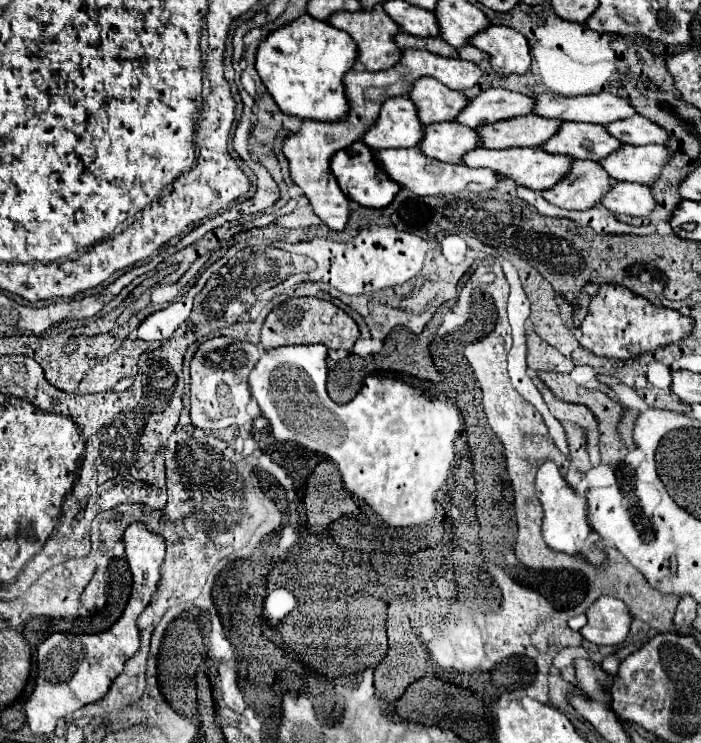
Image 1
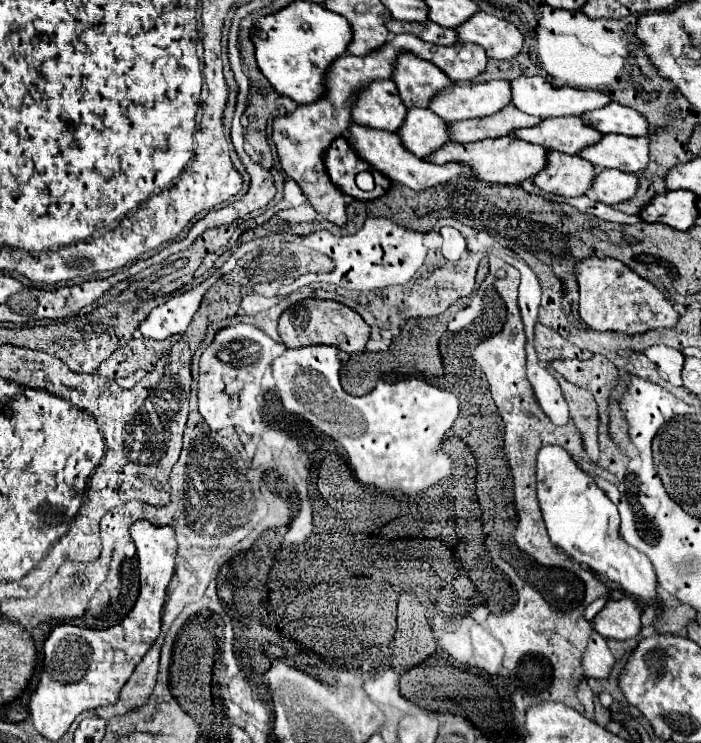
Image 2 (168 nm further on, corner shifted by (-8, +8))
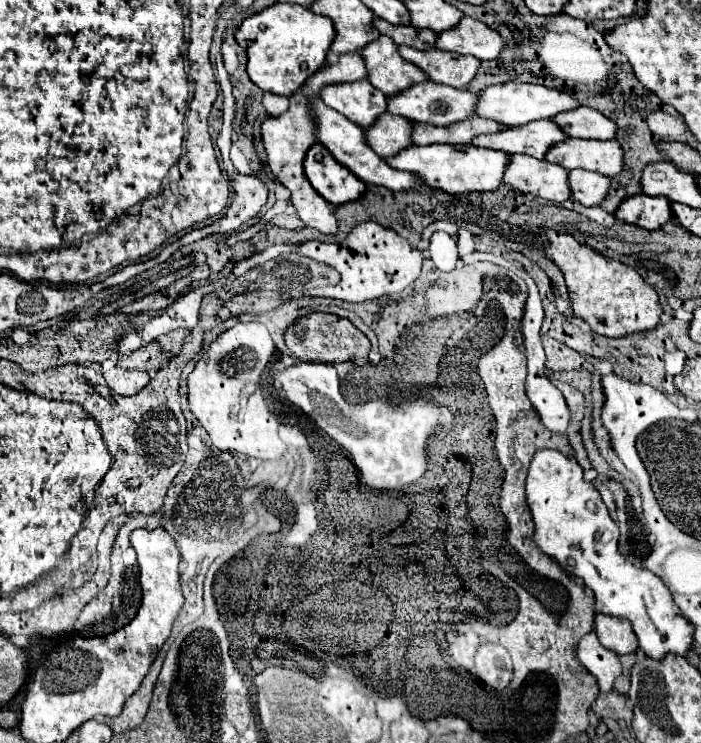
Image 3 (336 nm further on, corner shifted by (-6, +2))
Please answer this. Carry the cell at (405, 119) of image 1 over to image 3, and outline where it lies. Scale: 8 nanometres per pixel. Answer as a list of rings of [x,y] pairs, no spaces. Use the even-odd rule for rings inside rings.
[[[368,80],[324,86],[320,98],[326,106],[344,114],[350,122],[362,128],[372,126],[374,120],[386,112],[386,96]]]

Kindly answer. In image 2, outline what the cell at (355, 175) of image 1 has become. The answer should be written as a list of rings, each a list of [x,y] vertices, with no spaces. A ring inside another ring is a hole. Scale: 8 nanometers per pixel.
[[[344,136],[336,138],[330,148],[326,150],[324,156],[324,166],[330,174],[330,180],[348,196],[358,198],[358,200],[376,200],[380,196],[384,196],[384,192],[390,186],[388,176],[384,174],[374,174],[376,178],[376,188],[372,192],[364,192],[356,186],[356,174],[362,170],[368,170],[368,164],[364,164],[364,160],[360,160],[360,156],[356,156],[356,152],[352,152],[348,140]]]

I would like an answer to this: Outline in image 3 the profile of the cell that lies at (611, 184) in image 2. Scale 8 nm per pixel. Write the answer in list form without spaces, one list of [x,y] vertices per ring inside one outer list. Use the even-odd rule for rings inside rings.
[[[568,170],[570,172],[570,192],[576,202],[582,206],[598,206],[608,190],[610,190],[610,178],[586,170]]]

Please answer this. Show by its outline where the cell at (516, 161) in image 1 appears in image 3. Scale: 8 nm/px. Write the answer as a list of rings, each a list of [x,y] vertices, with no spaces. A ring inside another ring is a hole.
[[[408,146],[400,150],[394,158],[386,158],[396,170],[406,170],[416,174],[426,186],[434,190],[444,190],[448,194],[464,194],[464,192],[484,192],[496,190],[502,182],[502,174],[508,164],[508,156],[500,150],[490,148],[476,148],[476,146]]]

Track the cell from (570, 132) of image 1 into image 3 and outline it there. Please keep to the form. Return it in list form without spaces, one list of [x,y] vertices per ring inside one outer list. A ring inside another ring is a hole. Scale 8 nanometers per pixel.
[[[538,120],[518,128],[504,128],[496,134],[482,134],[474,138],[472,146],[502,150],[506,154],[520,152],[530,154],[534,158],[544,158],[546,150],[562,140],[566,140],[566,134],[558,130],[558,126],[554,126],[552,120]]]

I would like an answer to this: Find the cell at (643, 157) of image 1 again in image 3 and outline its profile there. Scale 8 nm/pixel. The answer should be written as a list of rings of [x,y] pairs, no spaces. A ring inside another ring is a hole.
[[[566,138],[546,152],[546,160],[566,170],[582,168],[604,176],[618,176],[622,170],[622,148],[616,140]]]

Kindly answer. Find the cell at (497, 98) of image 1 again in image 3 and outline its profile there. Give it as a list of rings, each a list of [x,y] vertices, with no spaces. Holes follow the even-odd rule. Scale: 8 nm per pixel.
[[[424,80],[420,84],[414,84],[406,88],[406,92],[400,92],[396,96],[386,98],[386,110],[396,116],[404,116],[412,122],[426,122],[434,126],[448,126],[454,122],[460,122],[474,114],[474,106],[478,102],[478,94],[472,94],[468,90],[456,90],[452,86],[436,84],[430,80]]]

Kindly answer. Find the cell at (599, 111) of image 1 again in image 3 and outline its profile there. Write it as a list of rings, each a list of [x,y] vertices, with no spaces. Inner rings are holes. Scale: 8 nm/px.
[[[504,82],[504,84],[494,84],[488,86],[480,92],[478,104],[474,108],[474,114],[480,118],[488,118],[488,120],[496,120],[498,124],[504,126],[522,126],[526,122],[534,122],[534,120],[542,120],[542,118],[552,118],[558,112],[566,112],[566,110],[574,110],[580,104],[570,98],[570,94],[566,92],[558,92],[540,84],[524,84],[524,82]]]

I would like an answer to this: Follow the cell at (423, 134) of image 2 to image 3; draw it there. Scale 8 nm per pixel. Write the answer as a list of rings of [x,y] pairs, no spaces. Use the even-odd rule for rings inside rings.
[[[388,112],[382,114],[382,118],[378,118],[374,126],[364,130],[364,136],[368,138],[366,144],[370,144],[370,148],[378,152],[382,158],[394,156],[400,150],[412,146],[410,134],[412,134],[410,120]]]

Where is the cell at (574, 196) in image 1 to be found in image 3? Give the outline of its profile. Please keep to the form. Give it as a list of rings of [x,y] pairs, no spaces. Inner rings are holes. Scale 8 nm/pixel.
[[[526,154],[510,156],[506,174],[502,176],[502,184],[522,194],[534,194],[554,204],[570,198],[568,172],[562,166],[552,166],[546,160],[530,158]]]

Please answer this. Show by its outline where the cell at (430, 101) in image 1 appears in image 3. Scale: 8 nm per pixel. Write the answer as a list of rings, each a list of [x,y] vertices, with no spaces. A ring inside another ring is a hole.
[[[378,36],[374,42],[366,44],[364,50],[360,50],[360,56],[364,58],[368,70],[366,78],[386,96],[394,96],[418,82],[428,80],[422,70],[400,58],[398,46],[386,36]]]

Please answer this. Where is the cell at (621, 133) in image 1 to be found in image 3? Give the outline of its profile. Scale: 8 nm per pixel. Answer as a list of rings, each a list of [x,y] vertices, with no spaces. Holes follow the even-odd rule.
[[[586,106],[556,114],[552,122],[556,122],[558,128],[572,138],[612,140],[616,136],[614,122],[610,118],[604,118],[604,114],[600,114],[598,110]]]

